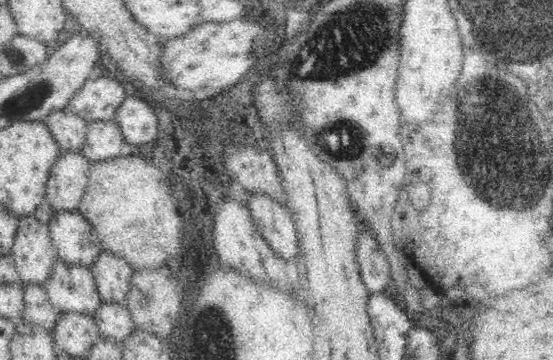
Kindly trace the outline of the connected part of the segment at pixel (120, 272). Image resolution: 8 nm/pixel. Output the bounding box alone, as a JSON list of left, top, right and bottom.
[88,249,134,304]

